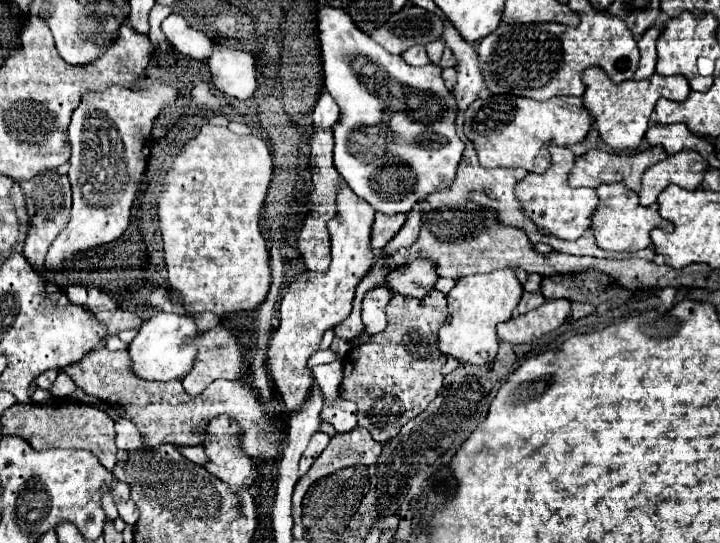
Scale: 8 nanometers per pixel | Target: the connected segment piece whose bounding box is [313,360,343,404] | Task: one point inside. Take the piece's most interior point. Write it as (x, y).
(329, 375)

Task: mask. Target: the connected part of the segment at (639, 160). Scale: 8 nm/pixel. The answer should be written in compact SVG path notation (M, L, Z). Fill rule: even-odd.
M649 146L643 152L635 152L635 154L615 154L615 152L605 152L605 150L589 150L583 156L577 158L575 168L569 176L569 184L573 188L581 188L581 186L589 186L589 188L597 188L601 184L611 184L611 182L625 182L627 188L631 188L633 192L641 190L641 176L645 172L645 168L665 160L667 154L663 148L659 146Z

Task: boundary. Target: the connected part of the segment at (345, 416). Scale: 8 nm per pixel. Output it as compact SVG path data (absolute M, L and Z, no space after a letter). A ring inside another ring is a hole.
M337 396L331 406L325 406L321 410L321 420L333 424L337 432L349 432L357 426L357 404L345 400L343 396Z

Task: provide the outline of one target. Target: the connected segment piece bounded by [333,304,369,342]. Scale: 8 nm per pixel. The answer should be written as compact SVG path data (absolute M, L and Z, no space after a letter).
M353 304L353 312L335 328L335 336L343 338L345 342L357 342L369 338L363 322L361 322L361 304Z

